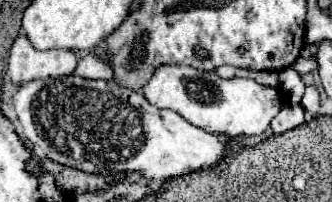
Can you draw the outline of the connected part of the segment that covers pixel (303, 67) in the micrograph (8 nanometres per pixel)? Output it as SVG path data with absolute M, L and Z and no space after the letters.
M300 57L300 59L294 61L292 67L294 67L294 71L302 77L302 75L306 75L306 73L316 71L316 59L314 59L314 57L312 57L312 59L302 59L302 57Z

